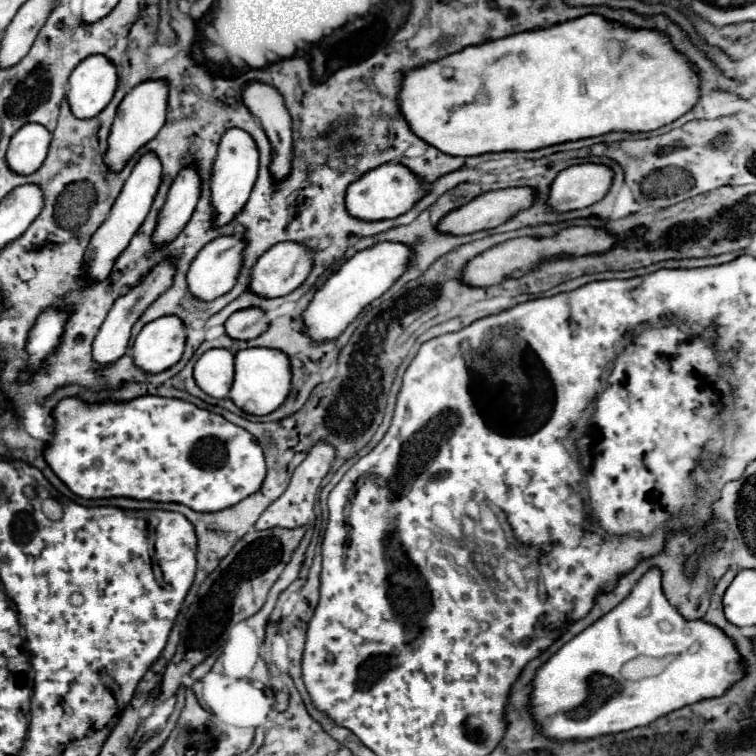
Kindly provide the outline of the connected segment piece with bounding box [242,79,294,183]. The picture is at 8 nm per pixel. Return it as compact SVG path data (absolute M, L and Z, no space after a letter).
M252 79L248 83L244 83L242 87L242 101L246 105L246 109L262 123L264 133L268 135L270 143L272 143L272 163L270 163L270 175L274 179L274 183L284 181L290 173L292 173L292 159L294 159L294 139L292 139L292 117L288 113L286 101L280 95L280 91L264 81Z

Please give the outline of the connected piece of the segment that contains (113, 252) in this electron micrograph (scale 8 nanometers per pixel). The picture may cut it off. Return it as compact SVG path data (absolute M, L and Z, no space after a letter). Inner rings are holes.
M154 151L142 153L138 163L134 165L130 177L126 179L126 183L124 183L124 187L122 187L122 191L120 191L120 195L118 195L108 219L92 235L92 241L90 241L88 251L86 251L86 273L84 273L84 279L88 283L90 281L102 281L102 279L108 277L110 267L114 265L116 257L126 249L126 245L130 243L132 235L138 231L138 227L146 219L146 215L150 211L150 205L154 201L154 195L158 191L160 179L162 179L162 163L160 163L158 155Z

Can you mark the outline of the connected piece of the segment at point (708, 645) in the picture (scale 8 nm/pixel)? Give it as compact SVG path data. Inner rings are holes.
M650 569L616 609L568 641L538 669L530 709L540 731L550 739L592 739L644 727L686 705L722 697L742 677L744 659L736 643L712 623L682 619L662 593L660 571ZM638 655L670 657L670 663L656 677L626 681L620 669Z

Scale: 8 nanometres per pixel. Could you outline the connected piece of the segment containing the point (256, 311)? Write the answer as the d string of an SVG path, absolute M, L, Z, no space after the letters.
M248 307L230 315L224 327L232 339L248 341L248 339L256 339L258 335L262 335L270 327L270 323L266 319L266 313L260 307Z

